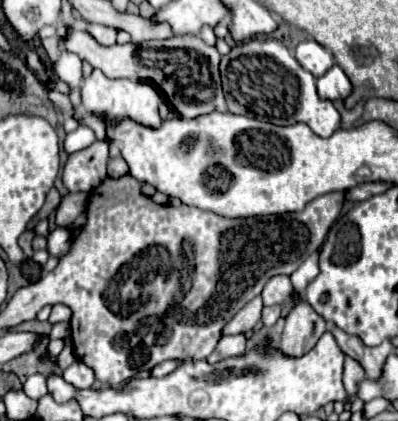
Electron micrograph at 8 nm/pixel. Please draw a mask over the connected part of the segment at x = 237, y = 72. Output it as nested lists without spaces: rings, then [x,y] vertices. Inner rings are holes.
[[[250,40],[236,44],[220,62],[222,88],[228,110],[262,122],[290,126],[296,122],[308,124],[318,136],[332,136],[342,116],[330,100],[322,100],[316,92],[316,78],[300,68],[292,52],[278,40]]]

